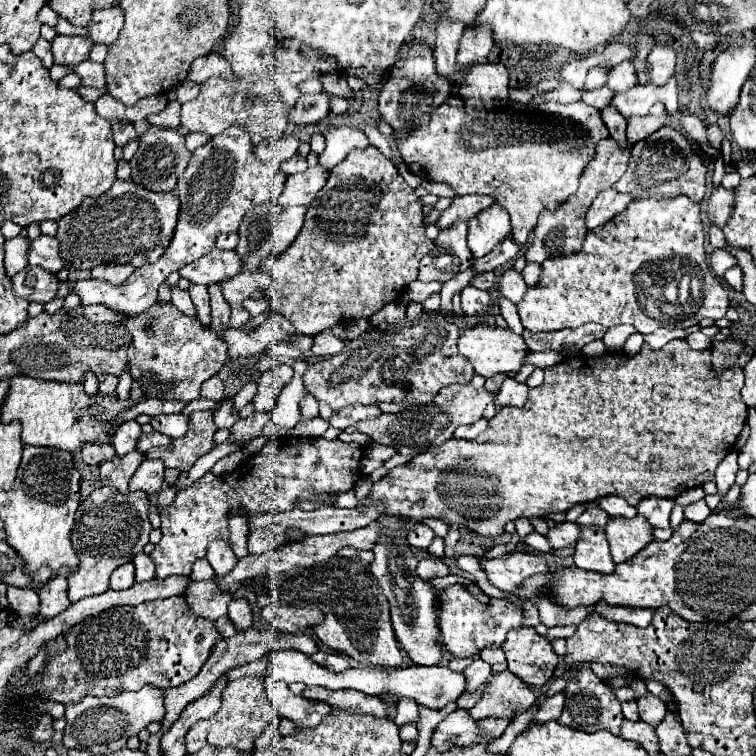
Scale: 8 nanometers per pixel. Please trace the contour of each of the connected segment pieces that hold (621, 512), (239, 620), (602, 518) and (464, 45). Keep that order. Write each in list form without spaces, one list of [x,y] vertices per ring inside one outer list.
[[[608,495],[600,499],[600,507],[610,515],[610,517],[636,517],[636,509],[628,505],[622,497],[618,495]]]
[[[234,599],[228,605],[228,617],[234,621],[238,631],[244,631],[244,629],[252,627],[252,609],[250,609],[246,599]]]
[[[592,507],[592,509],[586,509],[576,519],[576,523],[582,525],[582,527],[600,527],[600,529],[604,529],[606,523],[608,523],[608,515],[600,507]]]
[[[488,23],[466,25],[458,45],[458,57],[456,57],[458,67],[466,73],[466,69],[470,69],[474,63],[484,63],[492,45],[494,37],[492,37],[492,27]]]

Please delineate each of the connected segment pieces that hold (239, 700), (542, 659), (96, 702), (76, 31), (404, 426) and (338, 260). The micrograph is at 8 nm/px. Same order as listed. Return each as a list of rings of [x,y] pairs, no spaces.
[[[242,677],[230,681],[222,693],[222,707],[210,719],[198,721],[186,735],[188,753],[198,753],[204,745],[212,747],[236,747],[236,749],[252,749],[254,739],[266,729],[266,725],[274,719],[274,709],[266,697],[264,681],[260,677]]]
[[[532,627],[508,631],[502,649],[506,653],[508,671],[536,689],[544,687],[550,681],[558,665],[558,655],[552,649],[552,643],[538,635]]]
[[[152,685],[130,693],[122,691],[114,697],[84,697],[78,703],[66,705],[66,727],[62,745],[66,749],[88,749],[92,753],[112,753],[126,747],[128,737],[138,735],[152,721],[164,719],[164,691]]]
[[[60,16],[55,29],[57,34],[84,35],[84,37],[88,37],[88,29],[86,27],[76,27]]]
[[[450,385],[450,387],[444,387],[428,405],[410,407],[410,409],[404,409],[404,411],[394,413],[394,415],[382,413],[378,417],[358,421],[352,427],[348,427],[346,433],[356,433],[356,431],[364,433],[376,443],[396,447],[396,451],[400,455],[414,457],[418,453],[428,451],[430,447],[442,445],[444,441],[452,439],[452,433],[456,427],[478,421],[482,417],[482,411],[486,409],[486,405],[494,403],[494,399],[496,399],[496,395],[488,393],[484,387],[474,389],[472,385]]]
[[[376,147],[348,153],[348,157],[330,171],[328,183],[308,205],[306,221],[296,241],[284,253],[270,255],[258,265],[258,271],[272,277],[274,289],[282,299],[260,297],[258,301],[244,301],[248,313],[256,317],[266,313],[270,305],[270,309],[280,311],[298,333],[312,337],[346,319],[370,319],[386,303],[398,299],[418,277],[420,259],[434,249],[434,241],[430,241],[424,231],[424,203],[414,191],[416,189],[400,177],[394,163]]]

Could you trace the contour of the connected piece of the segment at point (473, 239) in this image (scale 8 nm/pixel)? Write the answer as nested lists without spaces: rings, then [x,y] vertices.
[[[492,203],[490,207],[482,209],[474,219],[468,221],[468,247],[474,253],[474,257],[484,257],[508,233],[510,233],[508,211],[502,205]]]

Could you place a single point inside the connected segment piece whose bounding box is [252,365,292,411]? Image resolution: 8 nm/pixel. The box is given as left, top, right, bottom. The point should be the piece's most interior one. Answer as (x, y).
(274, 379)

